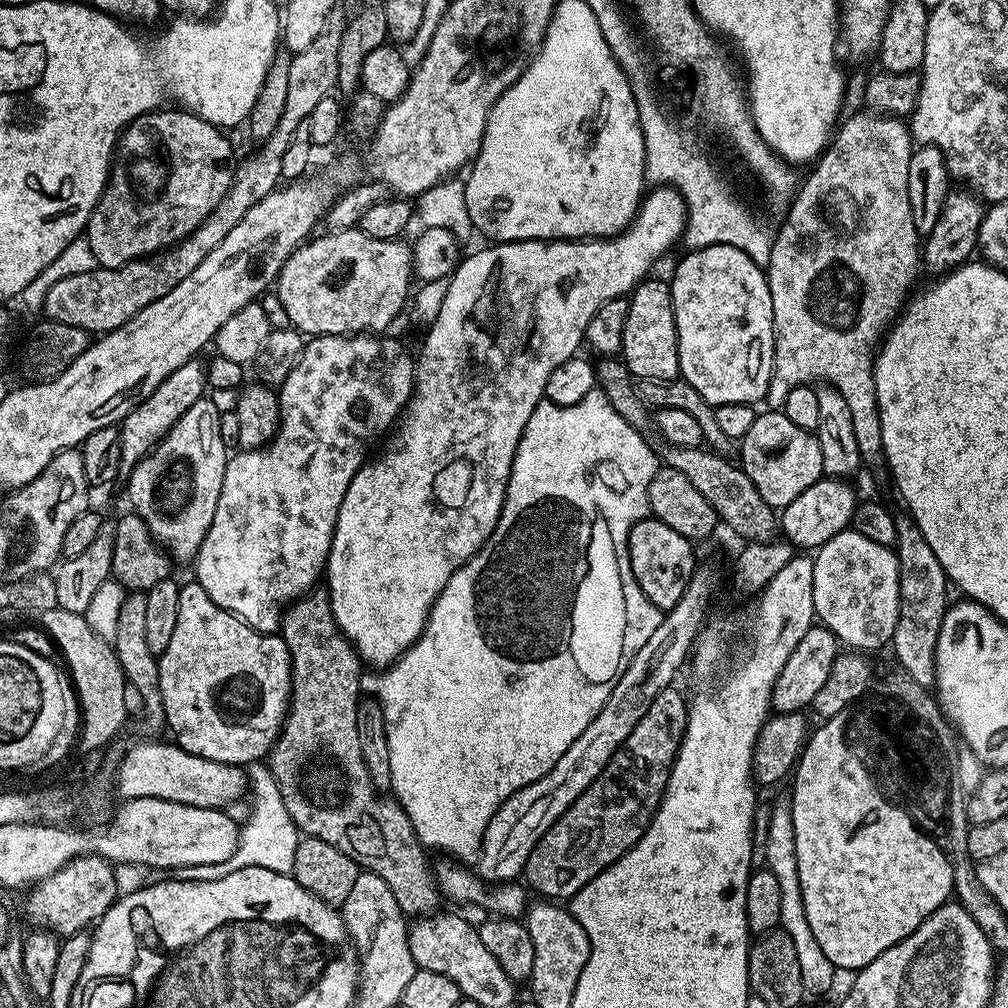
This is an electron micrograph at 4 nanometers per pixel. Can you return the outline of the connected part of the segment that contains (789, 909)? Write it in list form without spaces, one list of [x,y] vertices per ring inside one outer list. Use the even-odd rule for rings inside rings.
[[[789,805],[776,807],[768,822],[766,832],[766,866],[772,873],[777,875],[778,884],[782,889],[782,914],[780,915],[781,929],[789,934],[796,947],[802,984],[807,995],[827,995],[832,983],[835,970],[833,963],[826,958],[814,934],[810,930],[809,922],[806,921],[805,906],[802,904],[801,884],[798,880],[797,850],[794,846],[794,826],[792,809]]]

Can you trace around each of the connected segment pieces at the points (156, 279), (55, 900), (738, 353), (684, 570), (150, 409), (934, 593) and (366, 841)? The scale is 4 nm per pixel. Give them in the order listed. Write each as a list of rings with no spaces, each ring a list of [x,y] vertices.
[[[325,34],[319,36],[314,46],[306,46],[306,50],[295,53],[290,62],[290,82],[286,93],[286,106],[282,109],[282,118],[278,128],[270,138],[259,145],[253,156],[235,165],[232,173],[230,190],[218,202],[218,206],[192,231],[185,240],[179,240],[172,247],[154,252],[150,256],[142,256],[139,260],[131,260],[120,268],[97,267],[86,274],[70,274],[70,278],[62,278],[62,282],[54,282],[44,299],[43,315],[48,320],[58,323],[69,323],[70,326],[84,328],[89,334],[103,334],[121,328],[134,314],[138,314],[150,302],[158,302],[162,294],[170,294],[182,278],[194,274],[198,265],[214,250],[246,218],[250,206],[258,206],[266,194],[275,192],[282,180],[282,154],[286,154],[286,146],[294,138],[294,130],[307,121],[308,115],[322,102],[322,98],[333,95],[338,78],[338,52],[340,50],[339,35]]]
[[[89,854],[80,857],[78,860],[72,860],[69,864],[63,864],[54,874],[50,874],[44,880],[31,885],[28,896],[28,912],[37,920],[37,925],[51,930],[57,937],[73,936],[76,932],[83,932],[89,926],[95,925],[97,920],[101,920],[110,910],[110,906],[115,904],[118,899],[116,892],[116,872],[109,861],[95,854]]]
[[[715,244],[705,248],[697,248],[687,253],[680,260],[676,273],[670,276],[670,287],[672,289],[672,309],[676,319],[676,337],[678,338],[678,362],[680,363],[680,376],[708,404],[719,406],[722,404],[750,404],[755,405],[756,400],[763,401],[768,394],[770,386],[770,374],[772,373],[772,359],[774,358],[774,330],[772,329],[772,303],[770,302],[770,290],[768,289],[768,278],[765,269],[747,256],[742,250],[725,244]]]
[[[655,518],[639,520],[630,530],[628,557],[634,570],[634,578],[638,586],[642,586],[642,594],[646,594],[646,598],[650,598],[650,602],[654,602],[661,613],[666,614],[674,606],[678,606],[678,598],[686,594],[686,586],[698,567],[692,548],[693,541],[682,538],[678,530],[670,530],[666,522]]]
[[[193,358],[182,366],[178,366],[178,370],[171,372],[162,382],[162,386],[158,386],[158,390],[154,390],[154,394],[150,394],[150,398],[141,400],[140,404],[134,406],[134,410],[130,410],[130,414],[126,414],[120,421],[118,427],[122,446],[121,477],[131,476],[137,462],[160,443],[160,439],[174,427],[178,418],[182,418],[182,414],[186,414],[186,410],[190,410],[190,406],[194,406],[194,402],[205,399],[208,374],[205,365],[199,364],[200,362],[199,359]]]
[[[911,515],[896,516],[896,560],[900,564],[900,609],[898,626],[890,641],[890,649],[896,655],[899,667],[918,686],[931,689],[936,682],[936,647],[938,634],[942,630],[942,618],[950,607],[948,588],[950,581],[942,570],[942,562],[934,558],[930,542],[922,538],[922,530],[912,521]]]
[[[317,586],[313,588],[311,592],[307,592],[306,595],[301,596],[298,600],[293,600],[284,609],[282,613],[282,635],[286,646],[290,650],[292,699],[288,714],[284,718],[284,728],[280,731],[280,737],[276,739],[276,743],[272,746],[270,753],[270,761],[272,760],[272,764],[270,763],[270,774],[276,779],[276,784],[280,787],[282,802],[286,806],[290,818],[304,836],[313,836],[322,842],[330,842],[330,846],[342,850],[342,854],[346,854],[355,864],[359,864],[361,869],[378,874],[378,878],[382,878],[386,882],[386,886],[390,886],[390,890],[394,890],[394,898],[398,902],[400,909],[404,911],[405,917],[420,918],[425,914],[435,913],[441,907],[440,900],[442,901],[442,893],[436,882],[433,865],[431,863],[428,865],[429,853],[424,845],[420,843],[418,834],[414,830],[414,826],[410,822],[410,818],[403,806],[397,804],[395,799],[392,798],[376,800],[378,790],[372,784],[370,770],[366,768],[366,762],[362,756],[362,742],[358,742],[358,706],[362,699],[362,693],[360,693],[360,668],[362,669],[362,661],[352,643],[341,634],[338,622],[334,622],[334,614],[330,606],[327,587]]]

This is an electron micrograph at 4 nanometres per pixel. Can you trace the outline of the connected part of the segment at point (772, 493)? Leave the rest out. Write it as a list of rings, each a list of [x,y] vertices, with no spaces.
[[[764,410],[760,417],[749,423],[748,428],[742,433],[744,440],[740,444],[740,457],[738,463],[744,472],[758,486],[758,494],[773,508],[773,510],[783,510],[787,504],[794,502],[802,490],[814,486],[824,476],[822,470],[822,446],[818,446],[818,438],[815,432],[807,432],[802,426],[794,426],[790,418],[786,418],[783,410]]]

